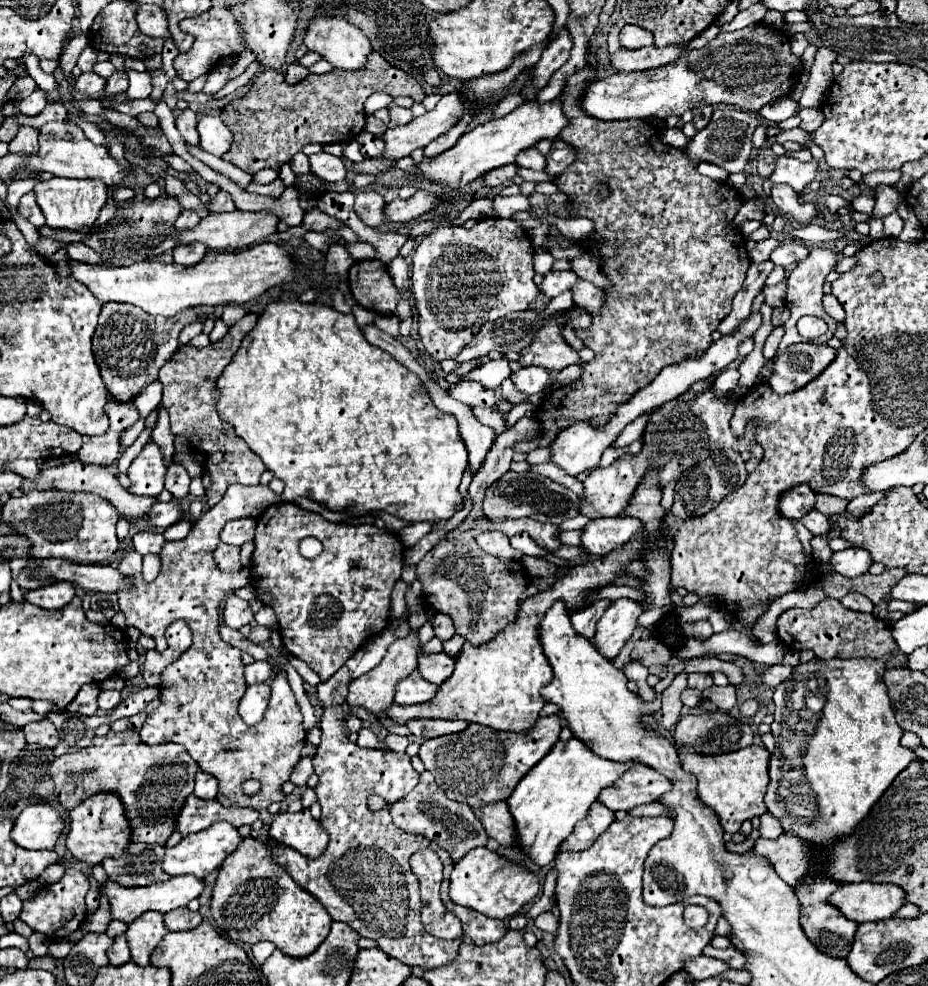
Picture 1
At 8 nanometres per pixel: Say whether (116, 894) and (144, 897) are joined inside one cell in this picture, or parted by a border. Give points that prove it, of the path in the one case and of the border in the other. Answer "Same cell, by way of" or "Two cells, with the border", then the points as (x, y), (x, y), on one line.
Same cell, by way of (130, 898)

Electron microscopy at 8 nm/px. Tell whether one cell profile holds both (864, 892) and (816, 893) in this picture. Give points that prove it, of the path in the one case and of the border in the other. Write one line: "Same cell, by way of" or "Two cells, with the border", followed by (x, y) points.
Two cells, with the border (839, 885), (839, 888), (834, 893), (831, 893), (830, 897), (827, 897), (827, 903), (835, 906), (837, 911), (840, 911), (848, 920), (851, 920)

